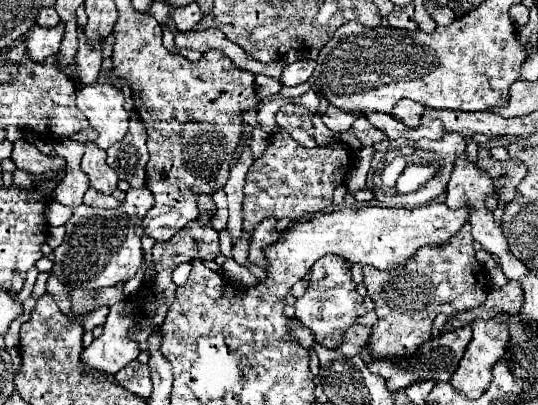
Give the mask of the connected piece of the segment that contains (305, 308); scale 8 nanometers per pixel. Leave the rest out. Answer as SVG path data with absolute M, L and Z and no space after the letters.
M321 256L311 268L311 280L301 298L295 302L295 316L315 334L315 340L327 348L335 348L341 342L345 326L355 322L357 316L365 314L363 296L357 292L351 278L351 264L337 256Z

